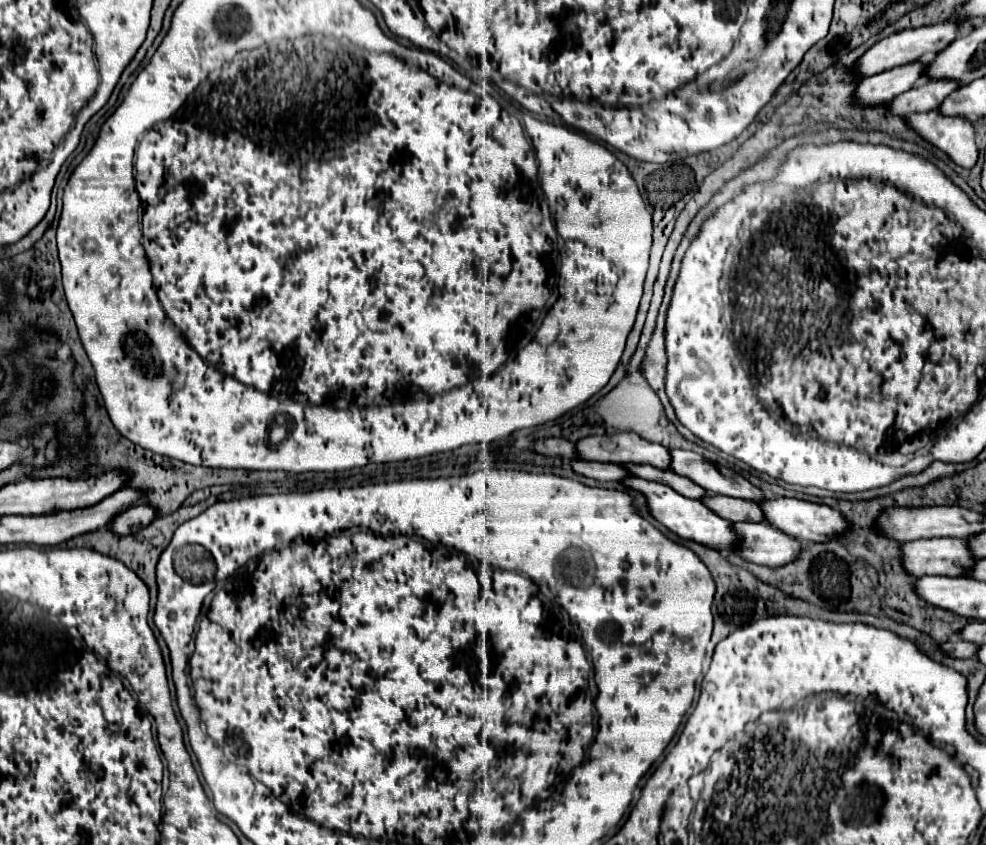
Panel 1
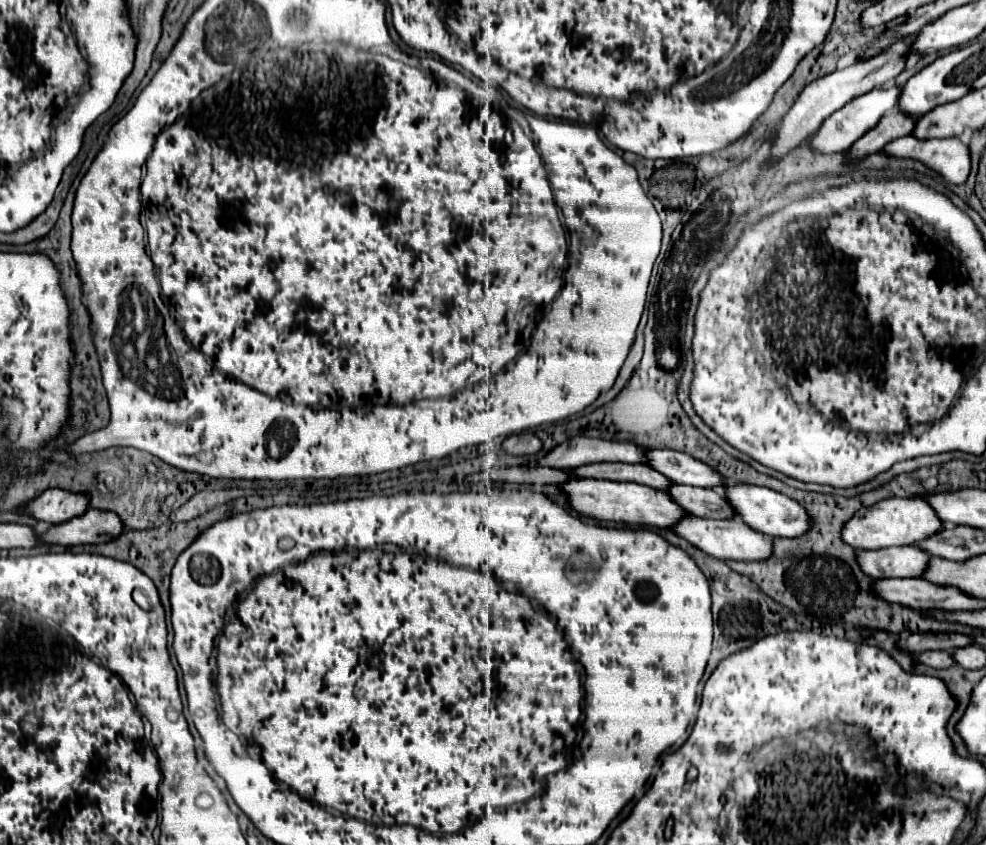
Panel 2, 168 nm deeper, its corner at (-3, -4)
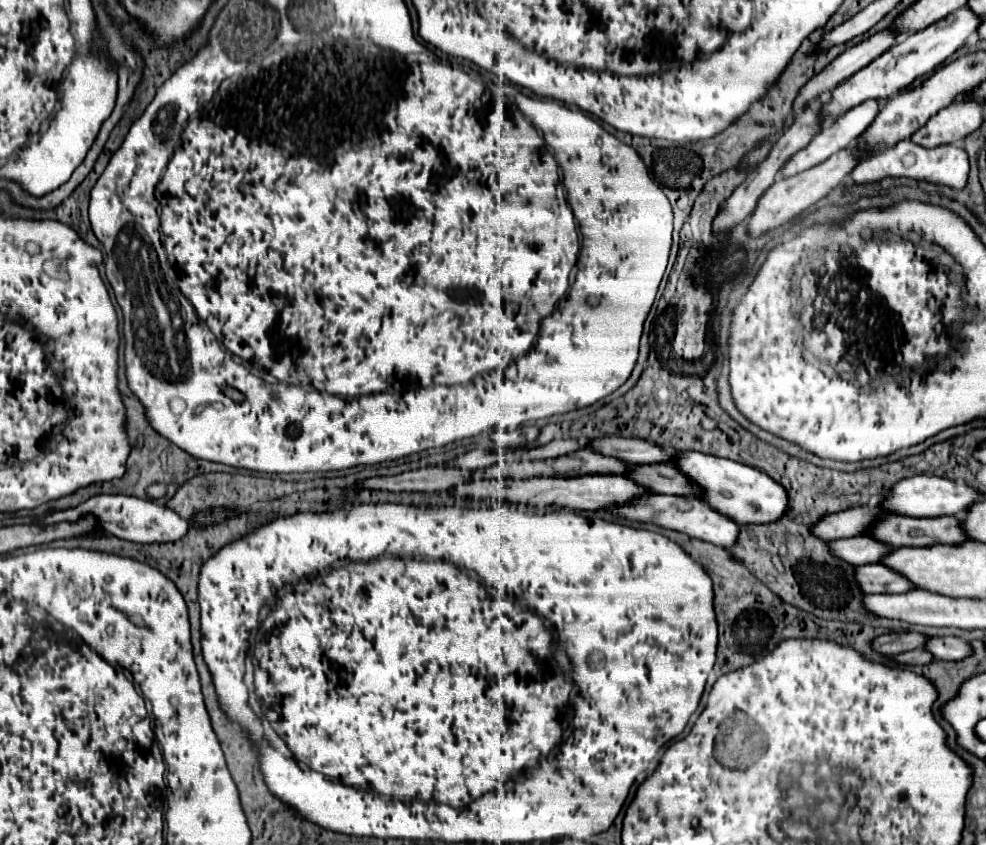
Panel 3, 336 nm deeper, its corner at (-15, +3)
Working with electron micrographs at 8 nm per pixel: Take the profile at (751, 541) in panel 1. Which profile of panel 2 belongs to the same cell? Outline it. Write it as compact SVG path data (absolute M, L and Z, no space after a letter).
M684 515L678 525L672 527L672 531L686 539L688 543L696 545L700 551L710 553L716 559L736 559L736 561L762 561L772 555L772 539L750 529L744 521L732 517L732 519L700 519L694 515Z

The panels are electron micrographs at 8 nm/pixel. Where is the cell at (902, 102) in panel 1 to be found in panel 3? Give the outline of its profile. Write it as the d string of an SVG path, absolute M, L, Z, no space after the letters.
M850 146L846 150L840 150L836 154L832 154L832 158L828 158L826 162L810 168L810 170L804 170L796 176L790 176L790 178L782 178L782 180L776 180L774 186L770 190L766 190L766 194L762 194L756 210L752 212L752 220L750 220L750 234L752 236L760 236L776 226L782 226L784 222L792 220L794 216L798 216L800 212L808 210L812 204L816 204L820 198L828 196L838 184L842 184L848 174L862 162L862 148L860 146Z

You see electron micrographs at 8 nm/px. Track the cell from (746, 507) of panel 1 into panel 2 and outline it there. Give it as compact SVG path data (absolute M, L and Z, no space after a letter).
M674 483L668 489L668 495L672 497L672 501L676 501L676 505L680 505L690 515L706 517L706 519L734 517L732 507L728 505L728 501L724 499L724 495L720 491Z

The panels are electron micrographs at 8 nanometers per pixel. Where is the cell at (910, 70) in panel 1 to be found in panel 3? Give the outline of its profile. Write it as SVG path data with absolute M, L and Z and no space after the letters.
M866 100L866 102L862 102L862 104L854 106L854 108L850 108L846 114L840 114L834 124L830 124L828 128L824 128L820 134L816 134L816 138L812 138L812 142L810 142L804 150L800 150L798 154L794 154L794 156L784 164L784 168L780 170L780 174L782 174L784 178L786 178L786 176L796 176L796 174L800 174L802 170L814 168L816 164L822 164L824 160L828 160L832 154L836 154L836 152L840 152L840 150L844 150L844 148L856 144L858 138L860 138L860 136L868 130L868 126L874 122L874 118L878 116L878 112L880 112L880 100Z

